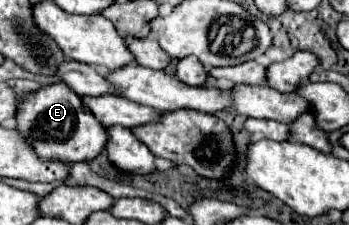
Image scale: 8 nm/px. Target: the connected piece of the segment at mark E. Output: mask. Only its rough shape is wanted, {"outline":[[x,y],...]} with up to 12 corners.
{"outline":[[63,82],[21,100],[17,132],[41,158],[99,156],[105,126]]}

